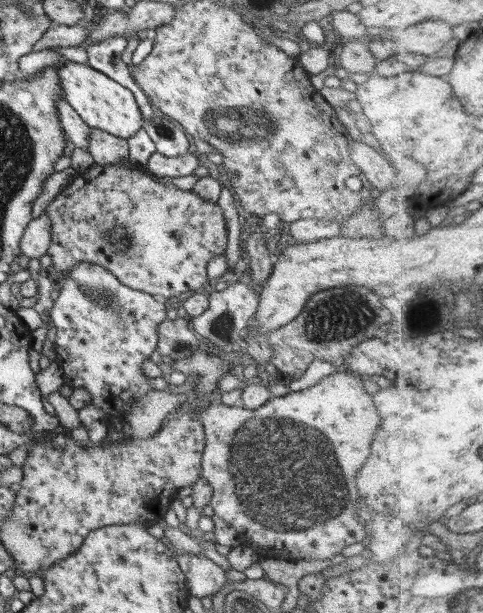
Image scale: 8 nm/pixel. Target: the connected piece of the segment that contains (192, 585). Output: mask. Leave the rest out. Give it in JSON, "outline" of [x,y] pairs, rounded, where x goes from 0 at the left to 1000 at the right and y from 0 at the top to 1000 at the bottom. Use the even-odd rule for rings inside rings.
{"outline":[[[373,900],[366,918],[381,936],[383,958],[402,974],[439,972],[468,948],[460,928],[422,907]]]}

